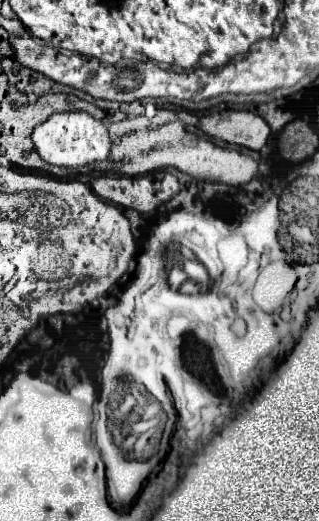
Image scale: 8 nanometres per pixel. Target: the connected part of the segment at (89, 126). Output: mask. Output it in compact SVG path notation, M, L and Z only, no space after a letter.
M70 110L52 114L46 122L38 124L32 132L32 142L42 160L56 166L84 166L88 162L106 160L110 152L108 128L84 110Z

